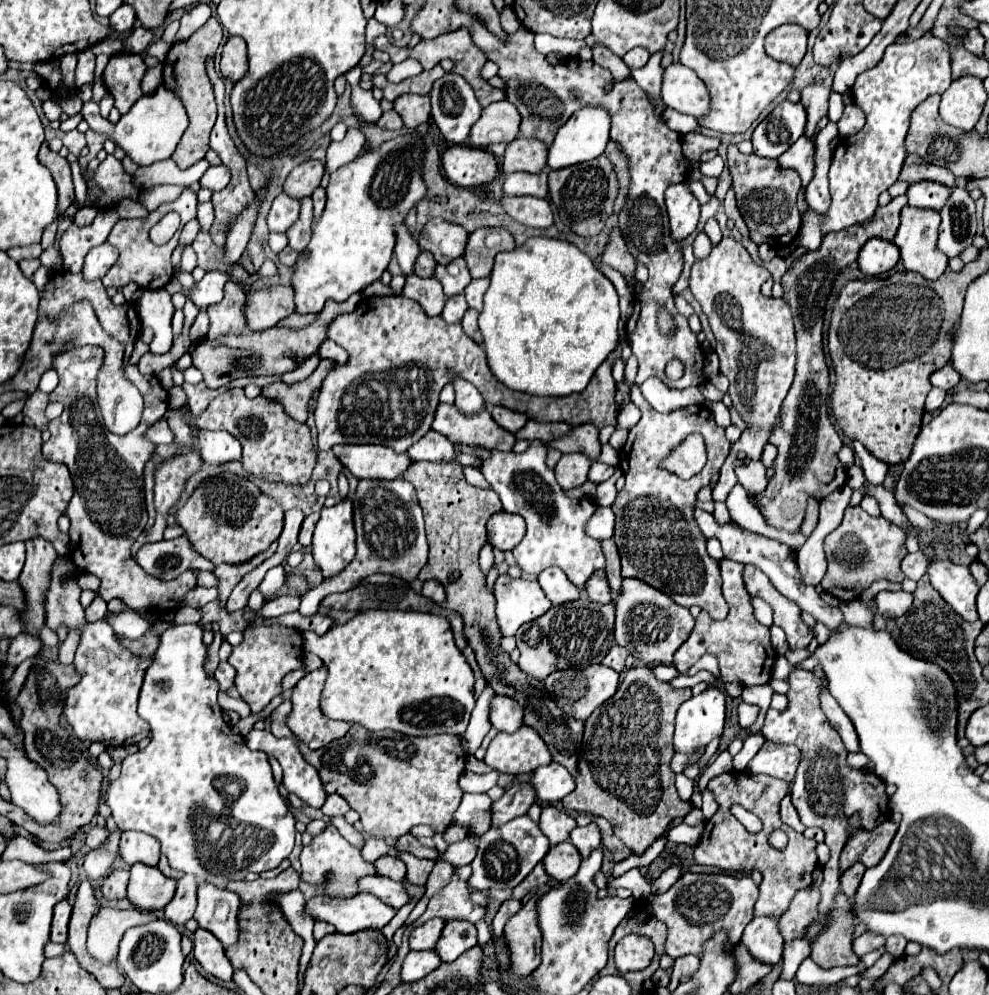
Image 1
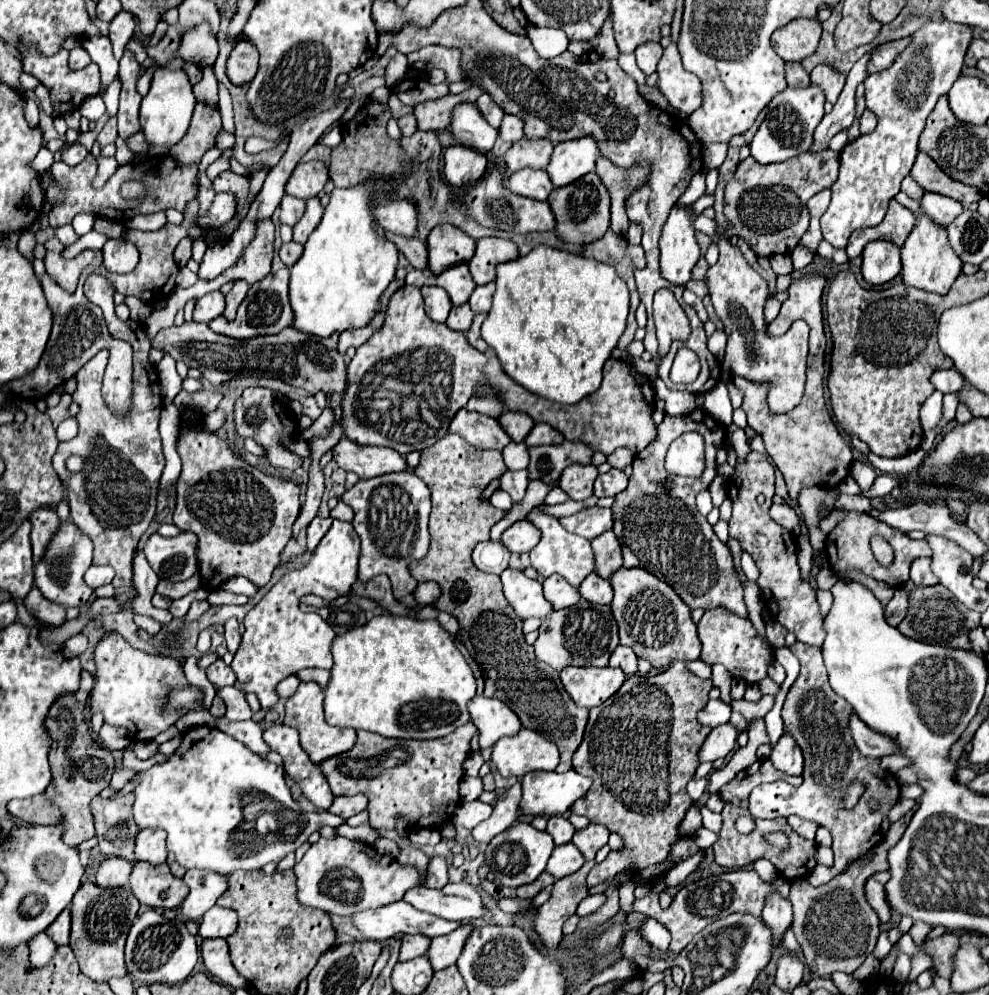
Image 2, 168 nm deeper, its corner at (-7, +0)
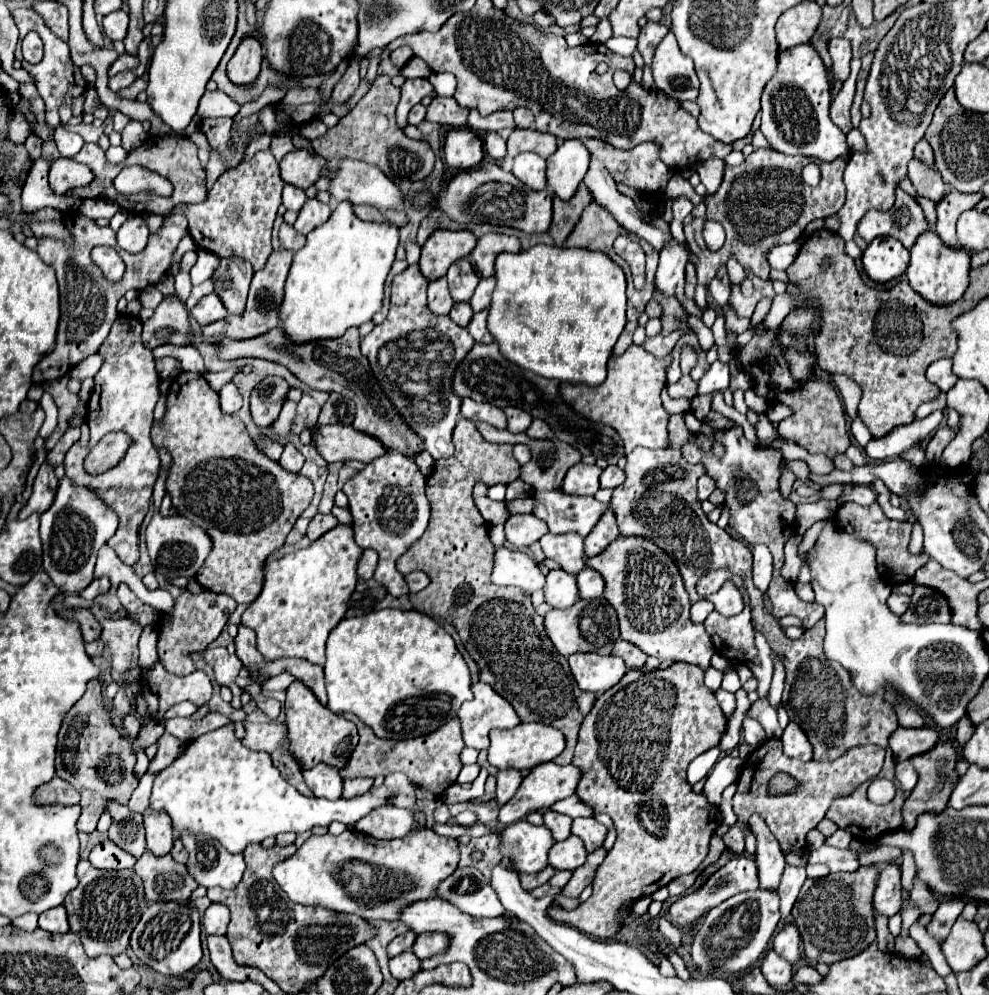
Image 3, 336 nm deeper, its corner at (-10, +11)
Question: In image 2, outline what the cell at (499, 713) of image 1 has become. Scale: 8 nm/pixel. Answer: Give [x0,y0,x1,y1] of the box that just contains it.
[468,695,522,747]

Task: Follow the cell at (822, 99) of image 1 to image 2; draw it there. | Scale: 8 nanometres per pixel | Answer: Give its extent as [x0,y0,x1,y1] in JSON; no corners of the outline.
[810,65,846,103]

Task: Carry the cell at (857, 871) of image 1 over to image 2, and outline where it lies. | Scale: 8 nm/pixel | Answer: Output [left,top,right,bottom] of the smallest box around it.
[864,871,890,923]

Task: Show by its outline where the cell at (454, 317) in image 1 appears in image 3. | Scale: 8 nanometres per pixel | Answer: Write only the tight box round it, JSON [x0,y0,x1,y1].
[449,302,473,328]

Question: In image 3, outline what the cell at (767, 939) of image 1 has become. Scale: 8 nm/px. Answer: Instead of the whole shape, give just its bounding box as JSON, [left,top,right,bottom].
[749,814,785,888]

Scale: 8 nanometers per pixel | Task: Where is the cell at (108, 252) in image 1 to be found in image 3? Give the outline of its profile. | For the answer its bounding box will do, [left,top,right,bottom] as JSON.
[117,214,149,254]

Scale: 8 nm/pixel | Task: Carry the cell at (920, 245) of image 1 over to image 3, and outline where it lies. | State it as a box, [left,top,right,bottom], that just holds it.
[905,230,971,306]

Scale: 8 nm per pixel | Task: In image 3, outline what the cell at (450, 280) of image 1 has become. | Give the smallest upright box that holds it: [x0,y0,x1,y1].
[447,258,479,302]

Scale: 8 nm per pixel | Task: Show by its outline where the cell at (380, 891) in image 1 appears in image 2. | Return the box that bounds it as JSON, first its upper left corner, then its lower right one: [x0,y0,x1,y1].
[404,881,484,921]

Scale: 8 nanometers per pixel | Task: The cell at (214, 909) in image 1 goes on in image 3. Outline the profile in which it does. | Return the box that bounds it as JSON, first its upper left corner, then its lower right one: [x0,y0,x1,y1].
[203,904,229,934]

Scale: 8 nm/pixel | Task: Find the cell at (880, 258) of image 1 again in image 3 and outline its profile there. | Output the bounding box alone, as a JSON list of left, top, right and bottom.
[863,236,909,282]

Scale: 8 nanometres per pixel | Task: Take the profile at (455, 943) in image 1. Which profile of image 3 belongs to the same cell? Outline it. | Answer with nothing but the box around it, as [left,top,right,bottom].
[411,932,447,960]

